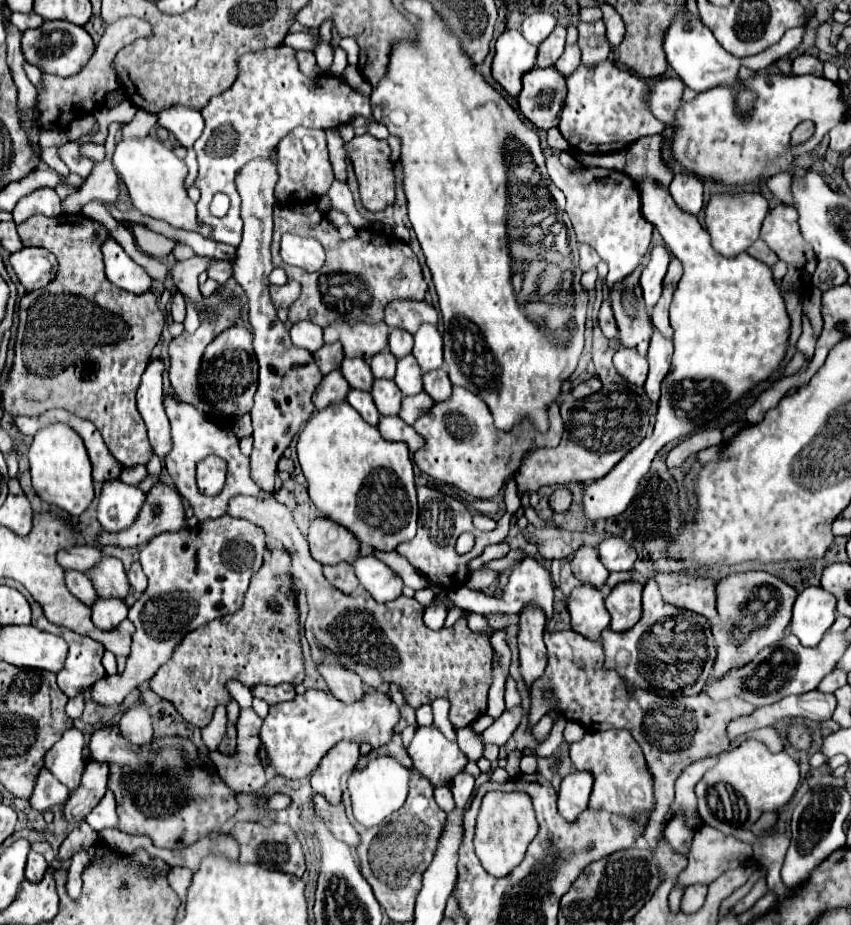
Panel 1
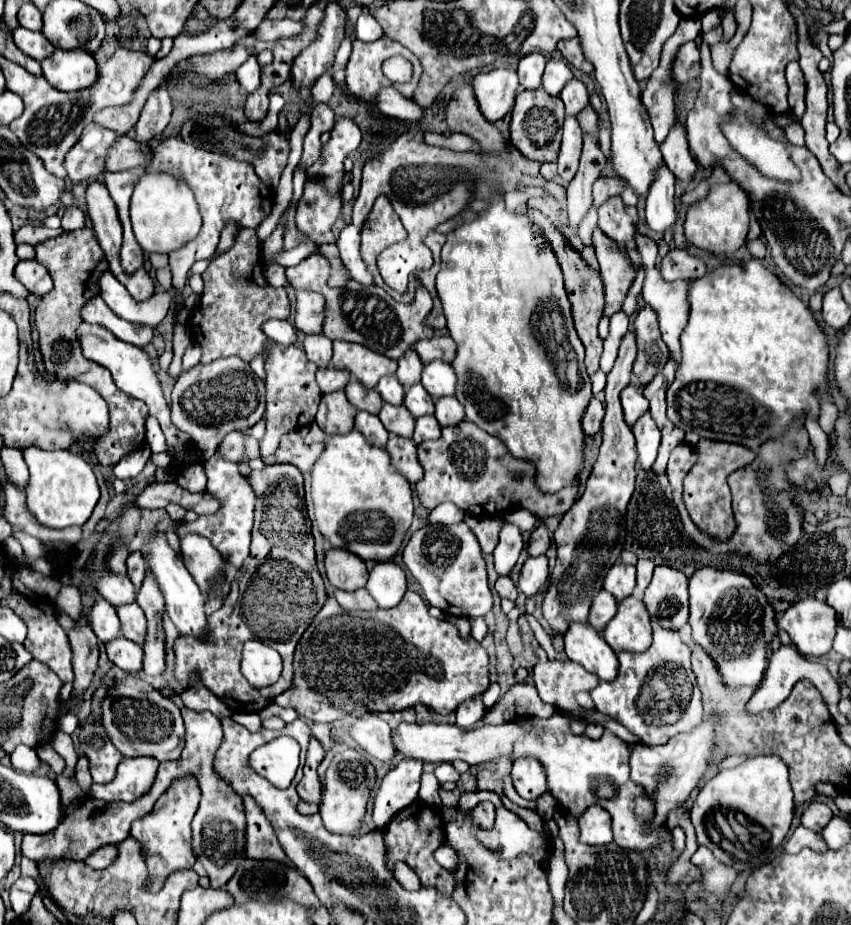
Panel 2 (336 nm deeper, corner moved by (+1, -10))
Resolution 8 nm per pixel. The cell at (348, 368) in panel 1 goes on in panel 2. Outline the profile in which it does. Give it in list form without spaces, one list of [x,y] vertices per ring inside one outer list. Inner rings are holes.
[[[350,379],[348,385],[346,385],[346,395],[348,395],[348,401],[360,409],[360,411],[370,411],[370,413],[378,413],[380,407],[382,407],[382,397],[376,389],[366,389],[362,387],[362,383],[358,383],[358,379]]]

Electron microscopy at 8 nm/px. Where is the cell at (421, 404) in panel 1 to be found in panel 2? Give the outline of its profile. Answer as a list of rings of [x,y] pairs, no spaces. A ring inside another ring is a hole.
[[[422,415],[416,419],[416,429],[414,429],[414,443],[422,443],[426,439],[438,439],[440,435],[440,425],[434,415]]]

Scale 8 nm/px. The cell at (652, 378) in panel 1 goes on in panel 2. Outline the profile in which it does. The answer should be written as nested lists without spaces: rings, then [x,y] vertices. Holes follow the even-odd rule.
[[[646,411],[638,421],[636,425],[632,427],[632,433],[636,437],[636,451],[638,451],[638,465],[642,469],[650,469],[654,459],[656,459],[656,453],[658,453],[658,447],[660,447],[660,431],[650,415],[650,411]]]

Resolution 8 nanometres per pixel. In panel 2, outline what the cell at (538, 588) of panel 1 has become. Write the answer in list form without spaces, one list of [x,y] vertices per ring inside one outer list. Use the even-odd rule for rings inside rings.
[[[546,555],[528,557],[518,579],[518,589],[526,597],[532,597],[544,587],[546,581],[548,581],[548,557]]]

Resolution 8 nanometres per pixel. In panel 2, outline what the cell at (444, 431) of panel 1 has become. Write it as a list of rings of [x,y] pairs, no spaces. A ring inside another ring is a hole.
[[[468,419],[454,427],[442,427],[440,439],[420,443],[418,459],[424,467],[424,477],[416,483],[416,491],[426,509],[434,509],[444,501],[450,501],[468,515],[496,517],[524,507],[538,519],[544,519],[548,515],[564,515],[578,495],[576,483],[558,493],[542,493],[534,483],[536,465],[528,459],[512,457],[500,439],[492,437]],[[516,473],[522,475],[522,481],[514,481]]]

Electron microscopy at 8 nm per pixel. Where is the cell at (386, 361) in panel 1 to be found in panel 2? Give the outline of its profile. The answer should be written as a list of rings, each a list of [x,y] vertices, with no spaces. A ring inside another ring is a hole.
[[[388,375],[388,377],[382,377],[376,385],[378,393],[382,395],[382,399],[386,403],[392,403],[392,405],[402,405],[402,399],[404,399],[404,387],[402,383],[398,381],[396,375]]]

